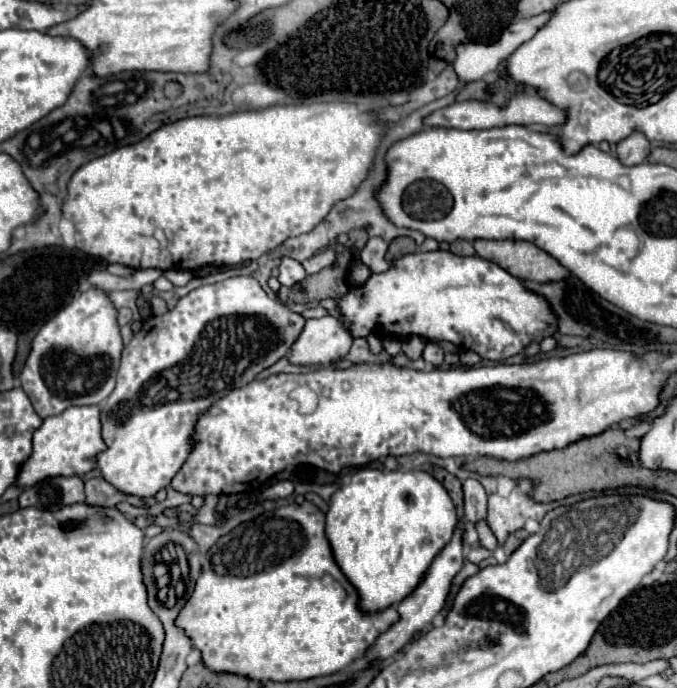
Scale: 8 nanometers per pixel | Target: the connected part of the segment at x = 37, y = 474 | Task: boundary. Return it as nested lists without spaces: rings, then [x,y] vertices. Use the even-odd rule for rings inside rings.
[[[97,405],[69,407],[59,415],[43,419],[43,425],[33,435],[33,453],[23,463],[17,485],[31,487],[41,479],[57,475],[85,475],[97,467],[95,459],[99,451],[105,451],[107,445],[101,437],[101,411]]]

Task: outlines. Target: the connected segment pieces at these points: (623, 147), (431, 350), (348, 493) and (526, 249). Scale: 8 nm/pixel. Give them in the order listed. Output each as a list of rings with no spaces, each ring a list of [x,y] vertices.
[[[633,131],[629,137],[617,143],[617,157],[623,165],[643,163],[649,151],[651,151],[651,143],[641,131]]]
[[[427,343],[425,351],[423,351],[423,359],[433,365],[433,367],[439,367],[443,363],[443,349],[435,343]]]
[[[363,467],[355,471],[351,481],[339,487],[327,511],[327,539],[341,571],[359,591],[363,611],[381,611],[405,599],[423,579],[435,555],[449,543],[457,523],[455,507],[445,487],[427,471],[379,471]]]
[[[477,239],[475,251],[483,259],[499,263],[499,267],[509,271],[523,283],[559,281],[569,275],[569,271],[557,259],[553,259],[529,241]]]

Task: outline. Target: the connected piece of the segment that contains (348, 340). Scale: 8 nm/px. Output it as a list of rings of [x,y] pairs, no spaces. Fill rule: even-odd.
[[[335,315],[307,319],[307,325],[295,345],[291,347],[289,361],[295,365],[329,365],[345,357],[351,349],[353,335],[349,327]]]

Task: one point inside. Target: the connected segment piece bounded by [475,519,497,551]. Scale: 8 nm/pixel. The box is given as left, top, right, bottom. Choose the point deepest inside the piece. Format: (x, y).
(486, 538)

